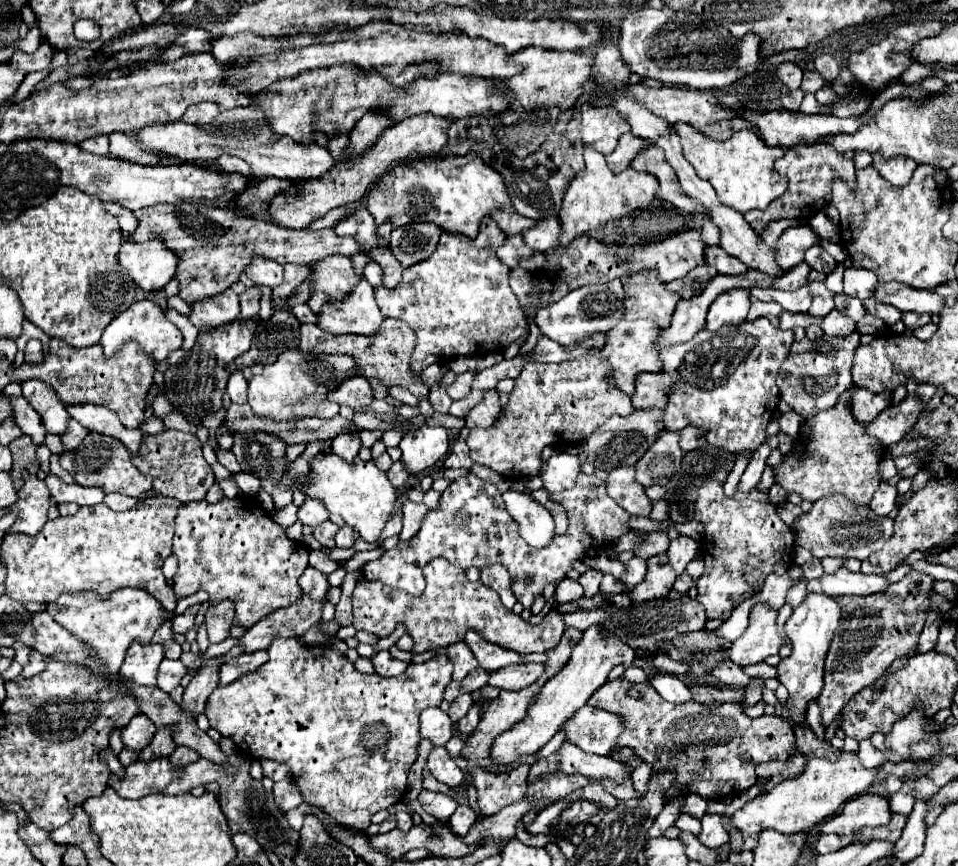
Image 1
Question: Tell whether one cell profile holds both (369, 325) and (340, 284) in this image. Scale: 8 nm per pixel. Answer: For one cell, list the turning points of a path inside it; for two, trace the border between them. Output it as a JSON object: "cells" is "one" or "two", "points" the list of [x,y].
{"cells":"two","points":[[319,314],[322,308],[343,304],[348,298],[350,298],[351,293],[354,293],[355,287],[357,287],[357,285],[364,278]]}

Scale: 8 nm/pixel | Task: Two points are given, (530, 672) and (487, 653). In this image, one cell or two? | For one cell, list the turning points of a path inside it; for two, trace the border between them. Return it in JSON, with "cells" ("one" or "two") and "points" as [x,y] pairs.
{"cells":"two","points":[[490,672],[496,671],[497,669],[503,668],[504,666],[510,664],[524,662]]}

